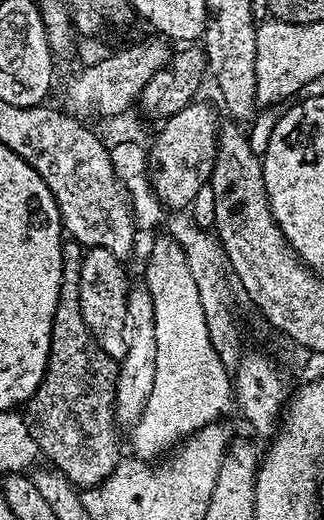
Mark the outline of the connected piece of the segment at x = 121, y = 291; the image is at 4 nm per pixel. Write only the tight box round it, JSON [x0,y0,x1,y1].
[79,248,131,361]

